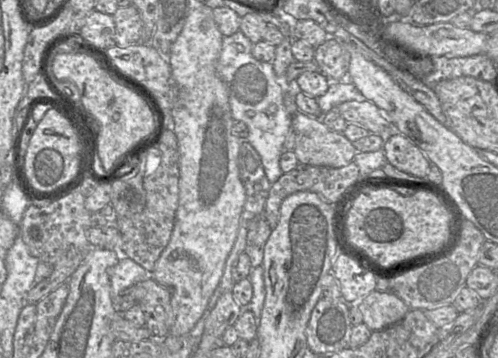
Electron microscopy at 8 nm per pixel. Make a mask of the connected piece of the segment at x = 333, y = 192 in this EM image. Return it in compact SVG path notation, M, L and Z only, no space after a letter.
M354 161L341 168L311 166L299 163L295 169L288 173L283 173L275 183L271 184L263 211L269 227L272 230L276 227L280 215L280 205L290 194L298 191L310 191L318 194L323 201L334 204L344 190L359 177L359 169Z

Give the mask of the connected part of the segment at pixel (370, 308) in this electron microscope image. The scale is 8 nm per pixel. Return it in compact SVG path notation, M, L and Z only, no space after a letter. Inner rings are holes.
M373 290L358 302L363 323L372 331L383 330L400 322L410 308L392 292Z

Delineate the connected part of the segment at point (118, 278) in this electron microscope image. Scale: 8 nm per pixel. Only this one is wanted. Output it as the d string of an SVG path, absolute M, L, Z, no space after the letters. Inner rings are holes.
M121 256L119 262L108 268L107 272L110 278L112 302L113 297L122 290L152 278L152 272L148 272L126 256Z

